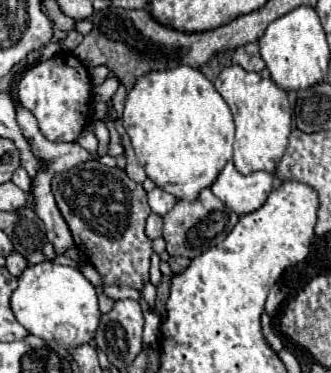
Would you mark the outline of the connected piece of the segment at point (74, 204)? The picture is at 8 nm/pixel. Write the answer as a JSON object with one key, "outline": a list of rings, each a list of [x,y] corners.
{"outline":[[[85,161],[67,173],[55,175],[53,195],[71,229],[75,245],[99,271],[103,283],[143,291],[149,283],[149,263],[153,255],[151,239],[145,235],[145,219],[151,209],[143,185],[131,181],[127,173],[117,167]]]}

